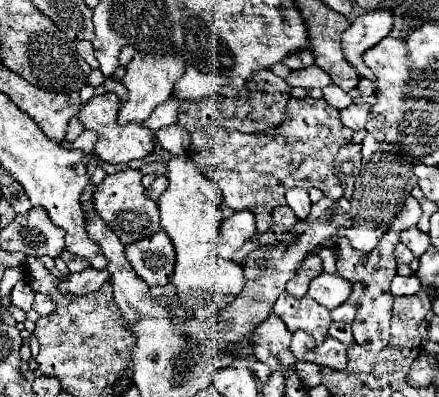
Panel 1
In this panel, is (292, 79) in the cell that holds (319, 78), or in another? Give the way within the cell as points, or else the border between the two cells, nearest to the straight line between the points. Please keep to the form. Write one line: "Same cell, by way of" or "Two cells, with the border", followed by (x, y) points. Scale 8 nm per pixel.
Same cell, by way of (305, 78)

